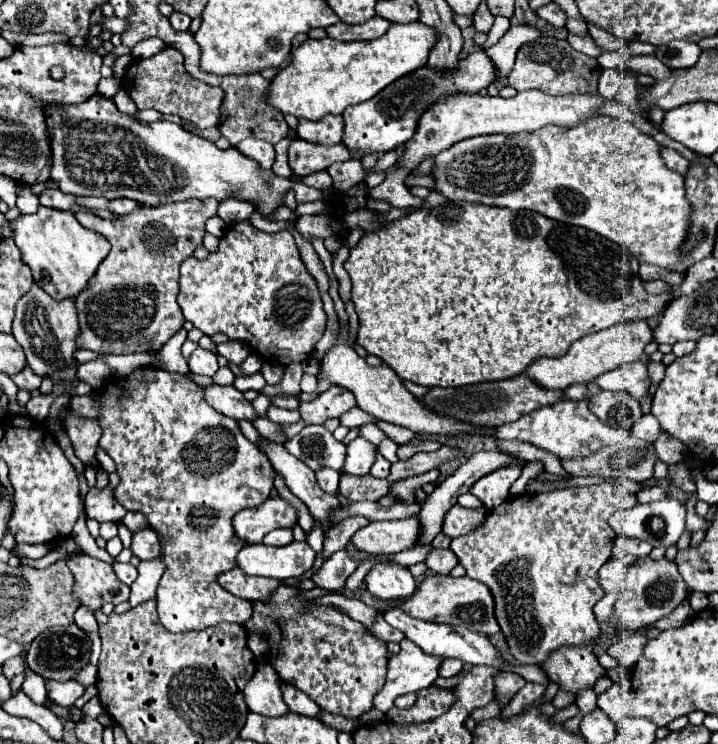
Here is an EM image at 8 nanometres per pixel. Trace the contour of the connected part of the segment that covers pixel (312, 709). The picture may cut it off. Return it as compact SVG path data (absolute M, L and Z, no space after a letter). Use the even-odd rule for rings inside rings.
M281 683L281 693L283 693L283 701L287 703L289 711L303 713L303 715L309 715L309 717L319 717L321 715L321 707L313 705L307 695L297 691L297 687L293 687L289 683Z

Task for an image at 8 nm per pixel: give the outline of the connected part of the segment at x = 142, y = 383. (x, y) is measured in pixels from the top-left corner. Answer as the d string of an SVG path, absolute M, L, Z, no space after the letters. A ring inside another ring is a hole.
M141 367L137 371L133 371L129 377L135 377L135 379L125 379L125 381L111 381L103 387L101 391L101 403L99 403L99 415L101 415L101 427L103 427L103 435L101 435L101 443L99 447L103 447L111 459L115 461L117 465L117 473L121 477L117 489L115 489L115 499L127 509L127 511L139 511L147 517L147 523L149 527L159 535L159 541L161 541L161 547L163 547L163 557L161 561L165 563L165 573L161 577L161 583L157 587L157 613L159 613L159 619L161 623L169 629L169 631L189 631L189 629L205 629L205 627L211 627L211 625L217 625L217 623L223 623L223 621L229 621L229 623L245 623L249 619L249 615L253 613L251 609L251 601L247 599L239 599L235 595L231 595L229 591L225 591L219 583L217 583L217 575L227 571L227 569L233 569L235 567L235 557L239 553L239 549L245 545L241 543L241 539L237 539L233 535L233 525L231 525L231 519L237 511L241 509L247 509L247 507L257 507L261 503L265 503L269 499L269 493L273 489L273 481L275 481L275 471L273 471L273 465L269 463L269 459L265 459L265 455L261 455L261 451L257 451L257 445L251 443L247 437L243 437L239 425L235 419L229 419L225 415L219 415L217 411L213 411L205 401L201 401L201 389L199 385L195 385L193 381L185 379L183 375L179 373L169 373L169 371L163 371L163 369L155 369L155 367Z

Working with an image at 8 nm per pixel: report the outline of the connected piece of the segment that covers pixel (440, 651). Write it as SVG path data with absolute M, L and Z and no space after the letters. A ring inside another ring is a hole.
M391 609L383 615L383 619L405 633L409 641L419 645L427 655L441 657L441 659L461 659L465 665L489 665L489 663L499 663L497 659L497 649L491 645L487 635L475 633L475 631L465 631L465 627L449 627L449 625L439 625L439 623L427 623L421 619L413 619L401 609Z

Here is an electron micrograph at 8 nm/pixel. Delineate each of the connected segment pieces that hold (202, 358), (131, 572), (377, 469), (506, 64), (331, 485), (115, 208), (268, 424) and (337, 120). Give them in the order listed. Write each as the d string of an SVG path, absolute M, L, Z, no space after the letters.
M197 347L191 357L189 357L189 369L193 373L199 373L199 375L209 375L213 377L215 371L217 371L217 355L207 351L207 349L201 349Z
M115 563L113 569L115 569L115 575L117 575L123 583L127 583L127 585L131 585L131 583L137 579L137 569L135 569L131 563Z
M377 453L377 461L375 461L375 465L371 467L371 475L377 477L377 479L385 479L385 477L389 475L389 467L391 467L391 463Z
M517 25L511 27L493 47L487 47L485 53L497 67L497 79L505 79L515 63L515 53L523 43L535 41L539 37L539 31L529 25Z
M329 469L317 471L317 485L319 485L325 493L329 493L329 495L337 495L339 473L337 473L337 471L329 471Z
M115 199L115 201L111 201L111 205L109 205L109 209L111 209L113 213L117 213L117 215L131 213L131 211L135 211L137 207L139 207L139 203L133 201L133 199Z
M266 416L257 418L252 424L263 437L271 441L284 444L287 440L279 425L270 421Z
M325 115L319 121L299 119L297 135L311 143L335 145L343 139L343 131L345 131L345 121L341 115Z

